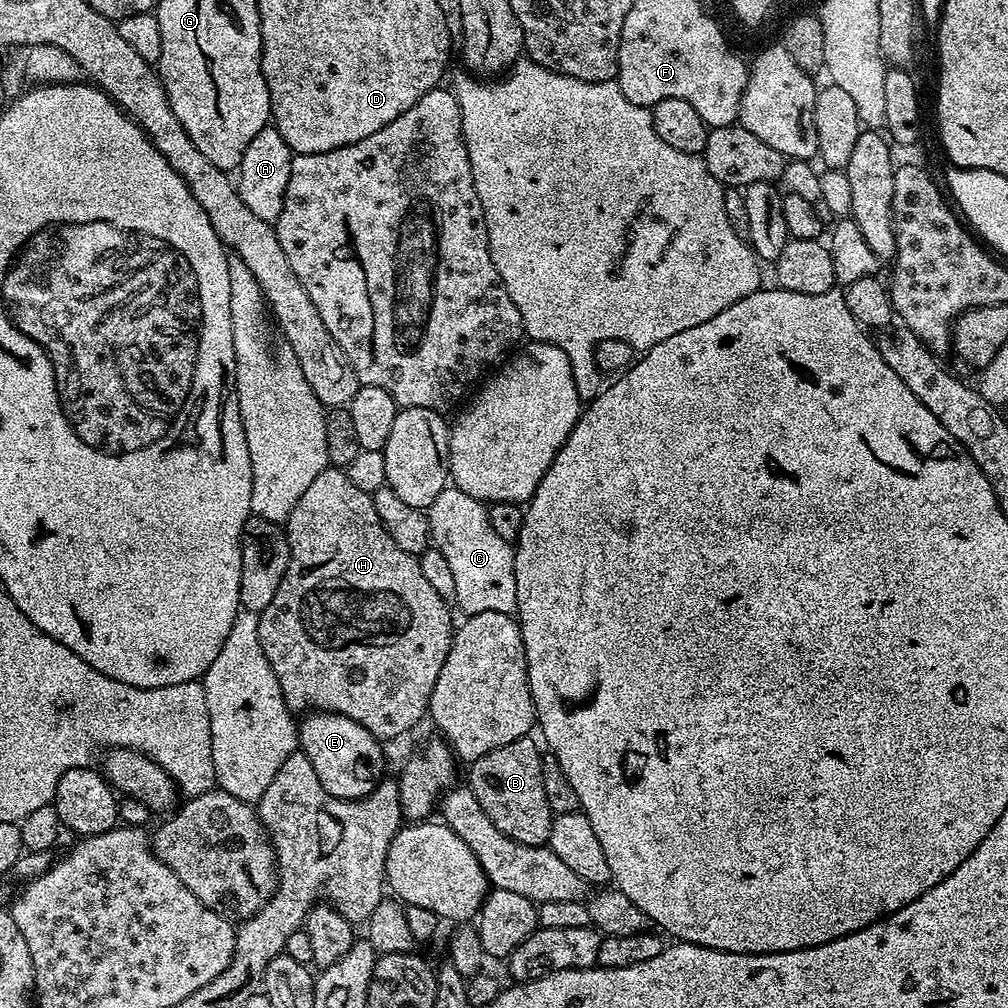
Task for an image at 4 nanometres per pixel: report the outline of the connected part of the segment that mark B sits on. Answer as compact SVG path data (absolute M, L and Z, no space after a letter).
M527 735L521 740L506 742L506 746L498 746L498 750L490 750L490 754L471 761L466 784L474 798L478 798L478 806L486 810L502 834L526 846L544 846L550 838L554 813L542 787L542 748L532 739Z

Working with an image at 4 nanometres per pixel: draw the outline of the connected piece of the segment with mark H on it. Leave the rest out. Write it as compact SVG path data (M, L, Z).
M339 467L324 468L322 474L318 474L314 482L310 482L310 487L302 493L302 498L298 498L298 506L294 506L294 510L287 518L286 531L290 546L290 562L286 566L286 574L282 582L278 582L278 591L274 594L270 606L266 606L266 610L259 613L260 621L258 622L258 638L262 642L266 662L270 662L278 678L278 686L282 690L282 698L286 706L294 714L319 710L337 712L346 718L354 718L354 722L366 726L366 730L370 730L370 734L374 734L381 742L396 740L399 736L406 735L420 719L428 716L428 703L430 694L434 690L434 682L438 682L442 662L446 662L446 654L450 654L454 620L452 624L452 616L448 613L449 601L441 598L434 591L434 586L430 586L430 581L422 574L419 559L406 554L406 550L399 548L394 543L394 538L386 534L386 526L382 526L382 518L378 518L378 510L374 510L371 495L358 490L358 486L350 482L347 471Z

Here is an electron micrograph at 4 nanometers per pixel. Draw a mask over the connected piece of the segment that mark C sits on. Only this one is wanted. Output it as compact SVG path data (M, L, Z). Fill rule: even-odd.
M445 486L442 494L434 498L426 511L432 531L431 543L442 550L454 577L455 607L460 607L464 616L486 614L486 610L513 615L518 602L516 554L513 545L508 544L506 538L501 538L490 526L484 501L472 498L461 488Z

